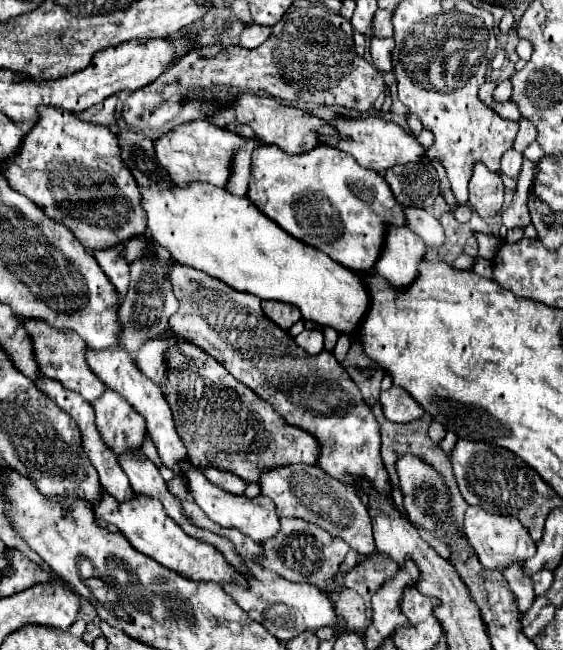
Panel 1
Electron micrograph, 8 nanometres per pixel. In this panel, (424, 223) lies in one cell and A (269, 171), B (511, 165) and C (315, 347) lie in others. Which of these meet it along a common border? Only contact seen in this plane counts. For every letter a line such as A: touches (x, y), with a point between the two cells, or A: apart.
A: touches (403, 215)
B: apart
C: apart

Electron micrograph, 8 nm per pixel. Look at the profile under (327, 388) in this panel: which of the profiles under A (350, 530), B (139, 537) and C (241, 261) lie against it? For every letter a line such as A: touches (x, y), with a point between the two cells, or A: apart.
A: touches (333, 477)
B: apart
C: touches (216, 278)

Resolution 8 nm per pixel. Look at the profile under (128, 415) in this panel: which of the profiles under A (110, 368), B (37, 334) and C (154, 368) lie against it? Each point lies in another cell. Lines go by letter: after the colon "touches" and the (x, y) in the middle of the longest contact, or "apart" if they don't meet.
A: touches (129, 405)
B: touches (100, 396)
C: apart

